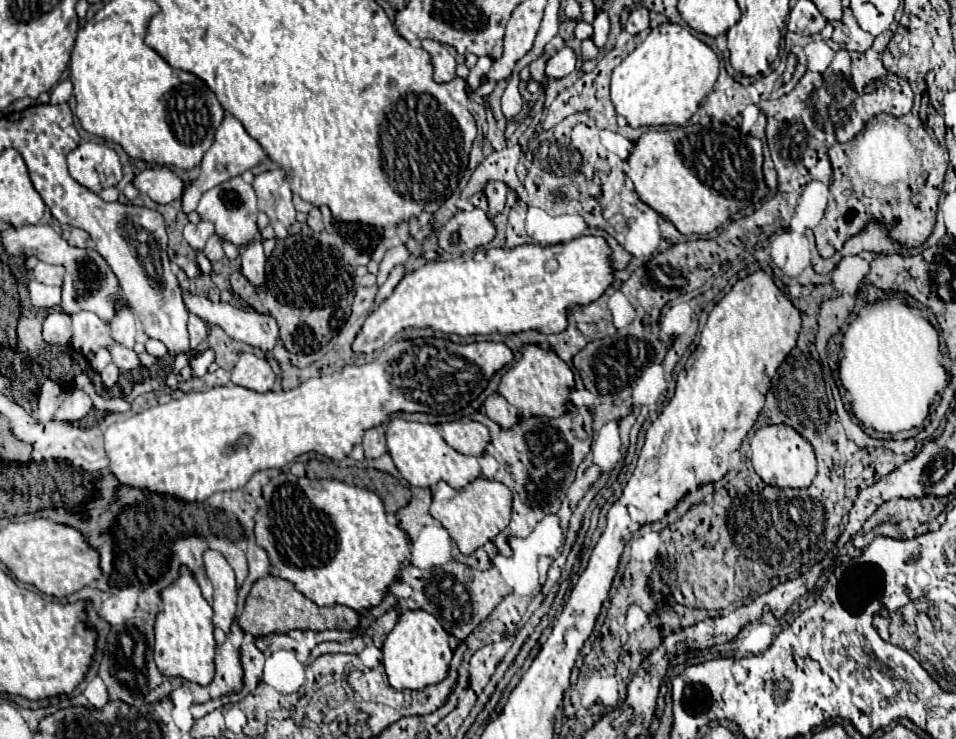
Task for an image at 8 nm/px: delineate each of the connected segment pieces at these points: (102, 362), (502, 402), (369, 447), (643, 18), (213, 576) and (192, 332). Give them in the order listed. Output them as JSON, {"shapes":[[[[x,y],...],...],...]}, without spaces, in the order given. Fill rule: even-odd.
{"shapes":[[[[101,348],[97,354],[95,354],[95,360],[91,362],[91,368],[95,370],[95,372],[101,372],[107,364],[111,362],[111,356],[109,356],[109,352],[105,350],[105,348]]],[[[491,394],[489,398],[485,398],[481,412],[485,412],[491,420],[505,428],[513,426],[519,420],[519,410],[515,410],[515,406],[511,406],[501,394]]],[[[375,426],[371,430],[365,430],[363,448],[365,448],[365,458],[379,458],[381,454],[385,454],[387,452],[385,428],[383,426]]],[[[645,6],[633,8],[631,14],[629,14],[629,20],[627,20],[627,24],[625,24],[627,34],[635,36],[635,34],[639,34],[641,30],[645,30],[647,26],[649,26],[649,10],[647,10]]],[[[217,550],[203,552],[205,572],[213,584],[213,624],[217,624],[225,634],[235,618],[235,602],[237,602],[237,584],[235,574],[229,562]]],[[[191,314],[189,322],[187,322],[187,328],[189,328],[189,336],[191,336],[191,346],[193,348],[207,338],[207,326],[205,326],[205,322],[199,316]]]]}

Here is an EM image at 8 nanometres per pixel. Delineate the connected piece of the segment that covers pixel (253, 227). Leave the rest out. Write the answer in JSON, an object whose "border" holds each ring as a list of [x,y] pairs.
{"border":[[[237,176],[237,178],[231,178],[227,180],[225,184],[221,186],[215,186],[213,190],[207,190],[201,200],[199,200],[199,206],[197,206],[197,214],[203,218],[203,220],[209,220],[215,224],[215,234],[233,242],[235,246],[243,246],[247,242],[251,242],[257,234],[257,198],[255,198],[255,190],[253,186]]]}

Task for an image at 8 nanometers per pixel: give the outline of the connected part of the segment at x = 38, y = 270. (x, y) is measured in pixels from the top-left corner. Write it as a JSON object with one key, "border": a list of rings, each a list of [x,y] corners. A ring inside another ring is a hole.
{"border":[[[41,262],[33,268],[33,276],[35,276],[35,280],[39,280],[43,284],[61,284],[63,282],[63,268]]]}

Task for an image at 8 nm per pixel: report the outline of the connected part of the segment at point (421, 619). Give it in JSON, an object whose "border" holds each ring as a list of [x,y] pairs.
{"border":[[[425,610],[403,612],[381,650],[389,684],[397,690],[421,690],[429,684],[441,682],[447,676],[447,668],[453,656],[453,650],[449,646],[449,634],[443,630],[437,618]]]}

